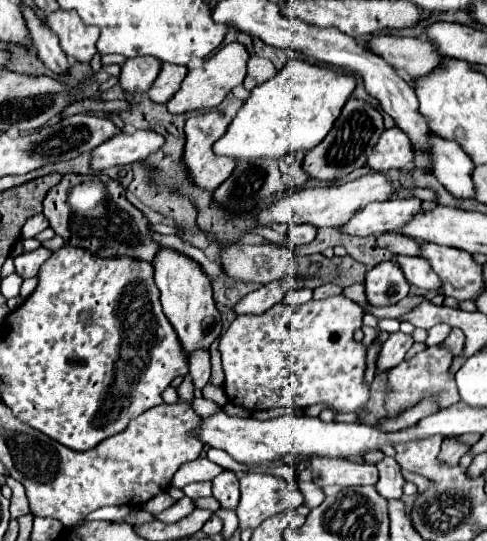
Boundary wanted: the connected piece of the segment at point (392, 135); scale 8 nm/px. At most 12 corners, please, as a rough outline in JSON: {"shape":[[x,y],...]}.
{"shape":[[399,127],[383,131],[367,165],[401,169],[413,147]]}

